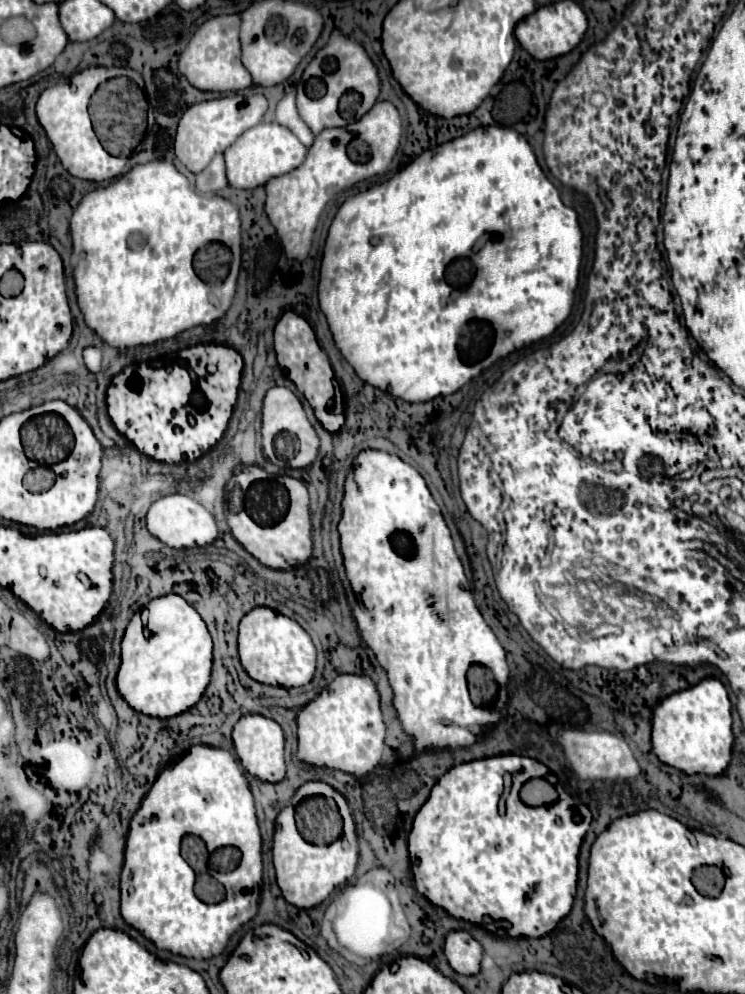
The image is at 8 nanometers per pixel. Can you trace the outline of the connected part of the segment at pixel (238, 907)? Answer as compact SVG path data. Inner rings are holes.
M193 746L173 768L165 768L157 776L151 792L167 792L167 796L147 794L141 802L141 808L131 820L120 877L121 914L129 926L137 928L147 940L151 940L161 950L199 960L219 956L225 950L229 938L255 916L261 892L259 887L263 874L262 837L259 834L259 824L247 778L231 752L213 746ZM187 834L201 836L208 850L235 846L243 852L237 870L216 871L216 880L225 888L225 900L219 904L203 904L193 892L195 872L181 856L181 840Z

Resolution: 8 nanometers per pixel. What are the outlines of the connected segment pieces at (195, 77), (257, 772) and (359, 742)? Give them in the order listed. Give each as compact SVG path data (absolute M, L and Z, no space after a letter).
M229 14L229 16L211 18L197 28L189 46L179 56L179 70L181 74L185 74L191 86L211 92L237 92L253 84L251 74L241 62L239 24L241 18L237 14Z
M247 714L243 716L233 730L233 742L235 742L235 752L239 756L241 766L255 778L263 782L281 782L285 778L285 762L283 762L283 730L281 726L265 716L259 714Z
M337 676L315 700L297 712L297 724L297 756L309 766L335 768L351 776L367 776L381 760L385 746L385 724L379 710L379 692L367 676Z

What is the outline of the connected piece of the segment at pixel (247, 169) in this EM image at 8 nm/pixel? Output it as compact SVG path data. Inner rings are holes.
M263 122L247 132L243 132L227 150L225 150L225 166L227 166L227 180L233 188L257 188L265 186L269 178L287 174L289 170L301 166L305 160L307 148L301 140L285 126L277 122Z

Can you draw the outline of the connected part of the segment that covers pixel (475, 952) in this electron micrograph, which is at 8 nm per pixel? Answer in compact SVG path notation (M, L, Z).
M451 932L445 940L445 956L449 966L463 976L473 976L479 972L481 944L473 940L467 932Z

